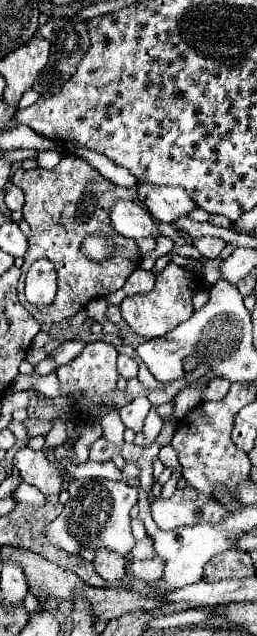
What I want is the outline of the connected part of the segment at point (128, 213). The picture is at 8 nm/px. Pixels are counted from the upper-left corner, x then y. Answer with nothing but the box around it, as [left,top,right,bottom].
[109,201,159,239]

